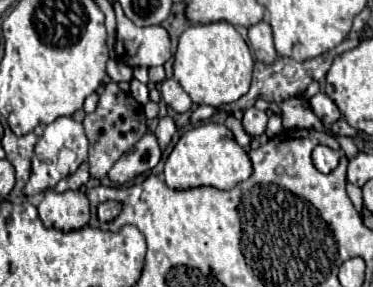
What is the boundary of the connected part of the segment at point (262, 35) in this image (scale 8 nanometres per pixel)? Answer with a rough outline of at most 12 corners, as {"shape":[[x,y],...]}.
{"shape":[[261,21],[249,29],[255,59],[273,63],[271,25]]}

